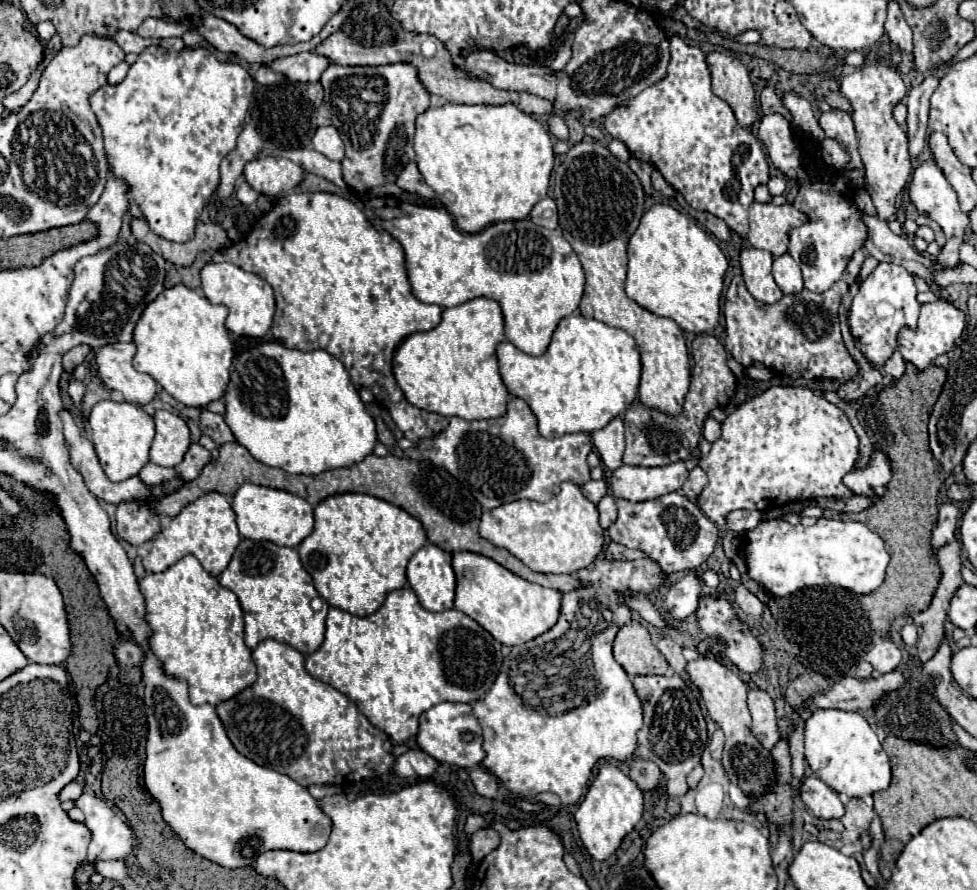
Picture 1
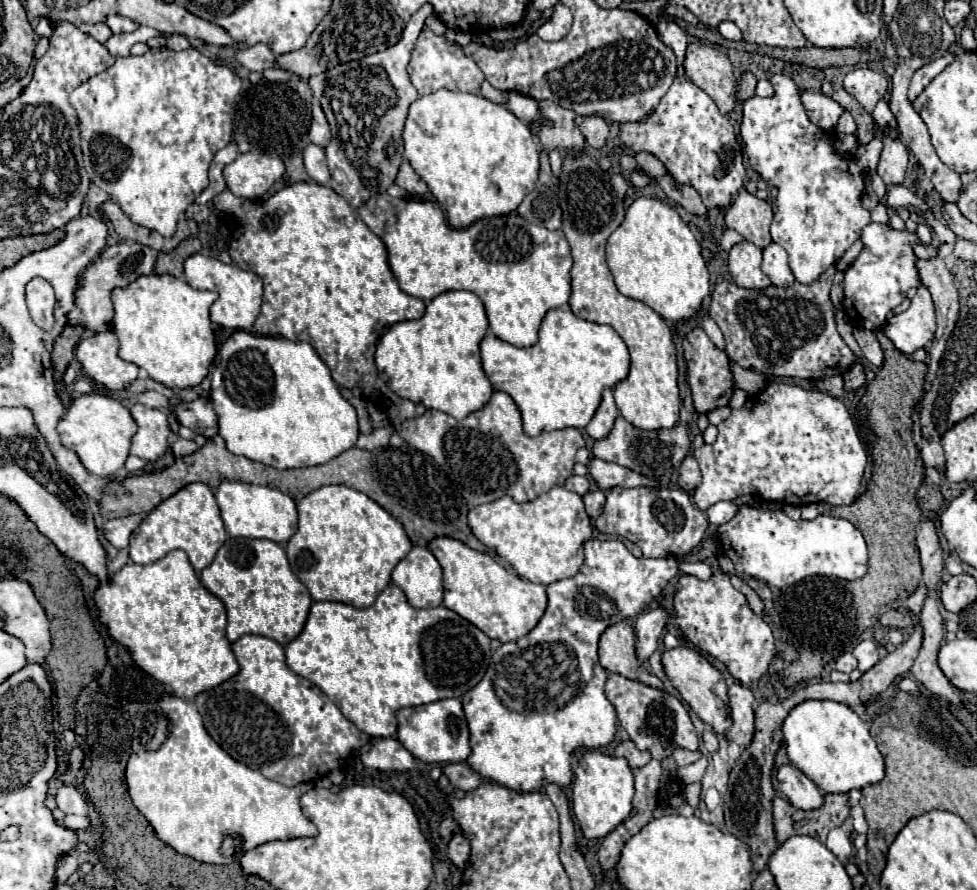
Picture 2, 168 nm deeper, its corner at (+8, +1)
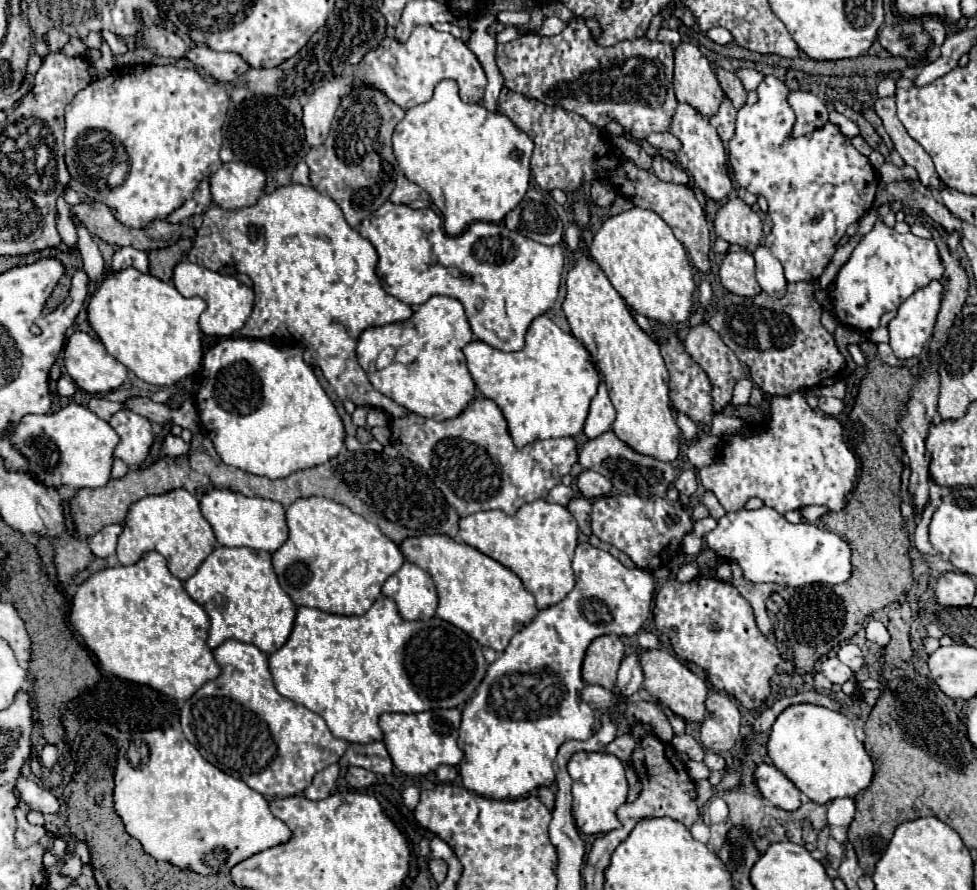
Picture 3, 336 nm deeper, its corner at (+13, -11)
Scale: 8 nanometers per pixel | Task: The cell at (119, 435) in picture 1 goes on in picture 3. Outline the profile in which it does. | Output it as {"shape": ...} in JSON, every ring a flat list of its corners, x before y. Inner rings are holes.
{"shape":[[68,404,54,414,24,416,22,422,16,426,12,444,30,460,26,470,36,474,46,486,100,488,106,486,110,480,118,434,106,420,98,418,86,406]]}

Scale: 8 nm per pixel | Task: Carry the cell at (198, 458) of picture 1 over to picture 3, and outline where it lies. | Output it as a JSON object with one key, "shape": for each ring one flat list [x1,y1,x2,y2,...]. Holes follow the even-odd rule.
{"shape":[[166,436,164,440,164,454,170,456,170,458,176,458,176,456,184,456,186,452,190,450,190,446,182,440,182,438,176,438,176,436]]}

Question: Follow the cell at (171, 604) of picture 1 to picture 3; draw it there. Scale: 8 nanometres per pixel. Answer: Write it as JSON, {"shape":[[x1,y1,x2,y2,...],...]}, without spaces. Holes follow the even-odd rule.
{"shape":[[148,552,132,566,114,566,90,576,74,594,70,622,106,672,146,684,174,700,188,700,202,684,220,676,206,644,208,614,188,596,158,552]]}

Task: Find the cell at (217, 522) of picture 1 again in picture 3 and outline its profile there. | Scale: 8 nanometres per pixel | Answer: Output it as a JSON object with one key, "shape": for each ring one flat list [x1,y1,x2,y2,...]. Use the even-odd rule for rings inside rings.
{"shape":[[184,488,160,496,146,496,132,504,124,532,118,538,118,560,124,566,136,564,146,552,160,552,170,566,170,572,182,582,198,572,206,556,216,548,216,536,210,522,200,512,200,502]]}

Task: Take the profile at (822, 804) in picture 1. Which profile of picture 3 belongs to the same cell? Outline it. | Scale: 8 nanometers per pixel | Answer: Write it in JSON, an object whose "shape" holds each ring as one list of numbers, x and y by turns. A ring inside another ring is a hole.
{"shape":[[760,764,756,768,756,784,762,796,782,810,794,812,794,808,802,806,802,792,776,766]]}

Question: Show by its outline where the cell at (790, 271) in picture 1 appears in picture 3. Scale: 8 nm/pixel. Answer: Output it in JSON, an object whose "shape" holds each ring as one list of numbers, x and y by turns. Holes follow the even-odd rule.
{"shape":[[760,246,754,252,756,260,756,280,760,288,770,296,784,296,786,294,786,278,782,272,782,264,766,246]]}

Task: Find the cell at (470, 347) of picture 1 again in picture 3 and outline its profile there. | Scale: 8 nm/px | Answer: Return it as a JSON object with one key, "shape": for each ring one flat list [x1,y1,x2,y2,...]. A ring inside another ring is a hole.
{"shape":[[432,296,412,318,362,332,358,362,372,386,408,412,432,420,450,420,460,416,476,398,476,386,462,352,472,338,474,334,462,304,456,298]]}

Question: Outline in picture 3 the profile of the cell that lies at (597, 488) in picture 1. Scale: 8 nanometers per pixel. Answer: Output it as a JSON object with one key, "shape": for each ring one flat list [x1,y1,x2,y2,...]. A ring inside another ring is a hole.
{"shape":[[558,484,558,486,554,486,554,488,550,490,550,494,546,496,546,500,548,500,548,502,556,502,556,504,560,504,560,506,568,506,568,502,572,500,572,496,574,496,572,488,568,488,568,486,564,486,564,484]]}

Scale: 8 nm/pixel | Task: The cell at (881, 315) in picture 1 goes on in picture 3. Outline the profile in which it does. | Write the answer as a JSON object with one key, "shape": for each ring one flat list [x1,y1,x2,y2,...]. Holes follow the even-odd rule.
{"shape":[[876,222,874,228,862,236,850,260,840,268,834,280,834,314,842,326,870,332,880,326,884,312,896,310,908,296,924,288,930,280,940,280,942,272,944,268,934,240,918,238,912,232,898,234,884,222]]}

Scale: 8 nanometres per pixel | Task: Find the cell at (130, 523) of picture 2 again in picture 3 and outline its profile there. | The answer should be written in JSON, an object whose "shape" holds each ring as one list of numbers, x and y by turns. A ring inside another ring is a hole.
{"shape":[[112,524,112,526,104,526,96,536,92,536,88,540,90,550,94,552,96,558,108,558,116,552,116,544,118,544,118,536,122,534,122,526,120,524]]}

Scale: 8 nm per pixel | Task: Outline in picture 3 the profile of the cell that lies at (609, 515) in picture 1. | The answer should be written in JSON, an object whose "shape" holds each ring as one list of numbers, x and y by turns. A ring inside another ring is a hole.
{"shape":[[572,498,568,504,568,510,576,518,580,530,590,536,590,512,592,512,592,502,586,498]]}

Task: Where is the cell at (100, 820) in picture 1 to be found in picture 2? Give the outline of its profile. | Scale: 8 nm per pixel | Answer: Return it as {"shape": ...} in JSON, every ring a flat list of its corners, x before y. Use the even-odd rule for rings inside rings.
{"shape":[[61,786,55,792,55,800,57,806,65,812,65,814,79,814,79,816,87,816,87,800,79,794,79,790,75,786]]}

